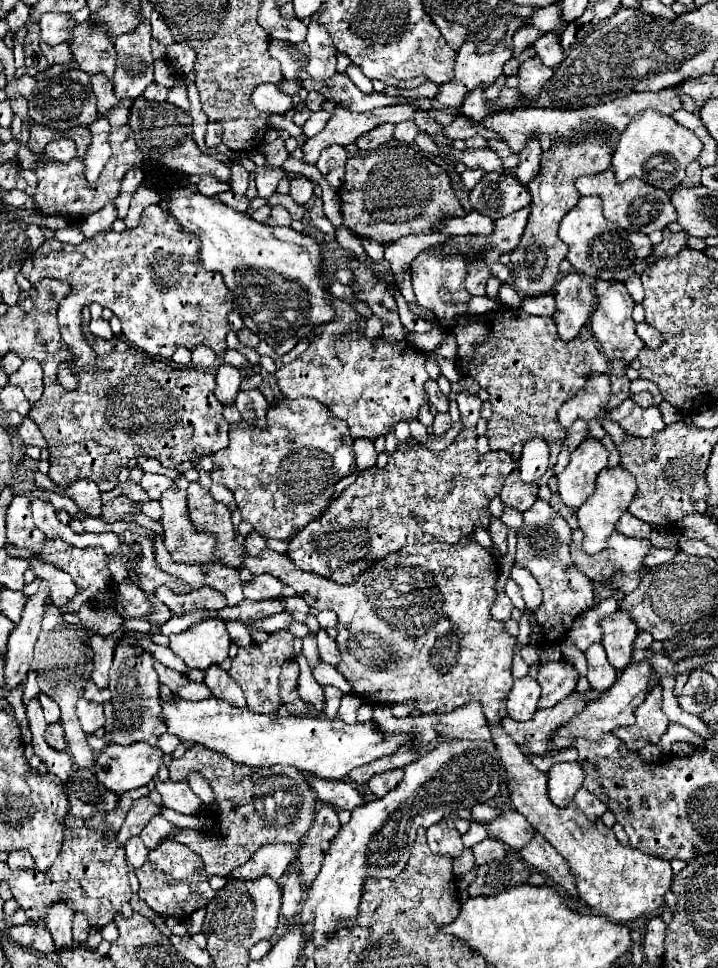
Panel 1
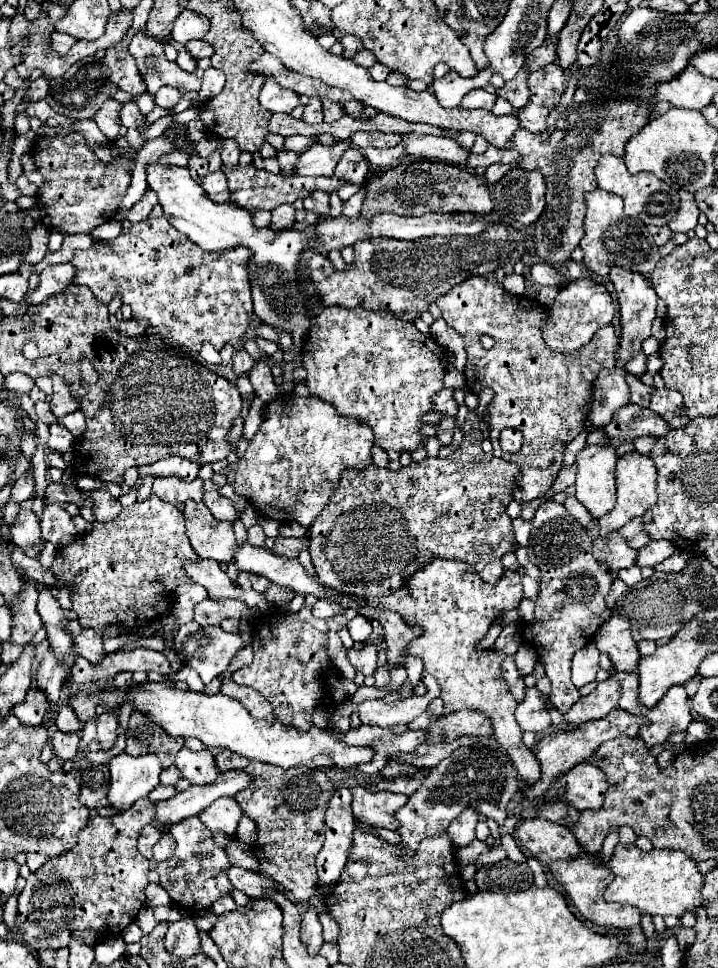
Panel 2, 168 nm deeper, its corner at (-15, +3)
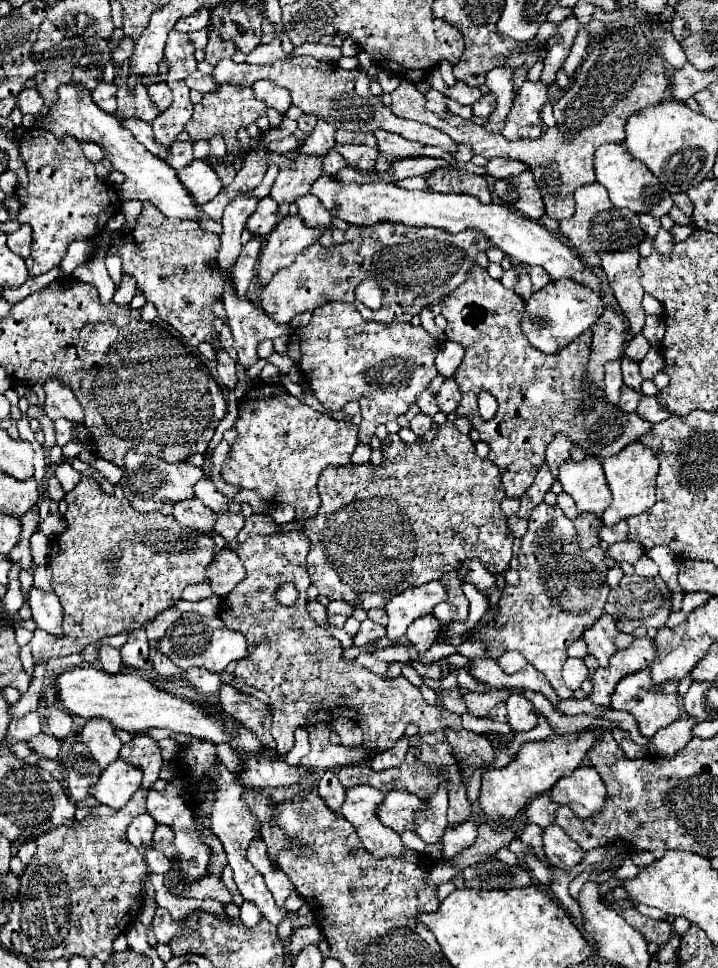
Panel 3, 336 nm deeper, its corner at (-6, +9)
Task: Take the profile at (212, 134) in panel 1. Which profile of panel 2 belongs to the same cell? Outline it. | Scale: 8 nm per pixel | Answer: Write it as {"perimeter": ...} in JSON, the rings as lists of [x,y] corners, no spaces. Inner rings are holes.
{"perimeter":[[[225,139],[221,145],[223,145],[223,149],[221,149],[223,165],[227,165],[227,167],[237,165],[241,151],[239,151],[239,145],[235,145],[235,139]]]}

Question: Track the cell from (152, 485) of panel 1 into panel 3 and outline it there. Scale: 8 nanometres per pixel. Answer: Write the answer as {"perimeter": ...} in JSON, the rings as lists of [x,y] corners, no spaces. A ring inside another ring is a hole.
{"perimeter":[[[134,451],[126,453],[124,469],[126,469],[126,475],[122,477],[124,497],[140,513],[158,511],[164,503],[178,503],[178,501],[184,501],[184,499],[192,499],[194,497],[194,483],[204,477],[204,471],[198,469],[196,465],[192,465],[192,463],[170,465],[170,463],[158,459],[158,457],[138,455]]]}

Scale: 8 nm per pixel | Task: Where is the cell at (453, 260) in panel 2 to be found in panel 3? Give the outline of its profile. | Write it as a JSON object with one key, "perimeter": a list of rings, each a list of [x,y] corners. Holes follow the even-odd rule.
{"perimeter":[[[382,223],[378,227],[348,227],[344,243],[322,247],[314,243],[306,247],[290,267],[284,267],[262,289],[260,305],[276,323],[290,323],[304,311],[314,311],[326,301],[354,303],[354,289],[360,281],[376,277],[384,287],[384,303],[378,311],[360,309],[366,321],[376,323],[408,323],[420,309],[440,303],[450,291],[466,281],[476,253],[488,251],[490,243],[482,243],[474,231],[446,235],[446,231],[410,231],[410,227],[394,227]]]}

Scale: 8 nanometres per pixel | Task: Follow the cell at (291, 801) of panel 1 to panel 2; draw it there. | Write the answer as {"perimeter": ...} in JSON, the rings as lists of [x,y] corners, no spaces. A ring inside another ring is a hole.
{"perimeter":[[[229,749],[215,755],[219,771],[243,771],[253,777],[253,783],[235,795],[235,801],[247,817],[257,825],[257,841],[251,851],[259,863],[259,871],[275,877],[297,899],[311,899],[315,895],[315,853],[323,847],[325,811],[333,797],[333,783],[323,769],[291,767],[279,769],[275,765],[247,761]]]}

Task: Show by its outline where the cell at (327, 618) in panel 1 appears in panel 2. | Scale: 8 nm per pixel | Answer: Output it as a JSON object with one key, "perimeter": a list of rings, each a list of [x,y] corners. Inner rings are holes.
{"perimeter":[[[357,615],[357,617],[353,617],[349,621],[347,629],[349,629],[349,633],[351,633],[351,637],[353,637],[355,643],[367,643],[367,639],[371,635],[371,621],[367,617]]]}

